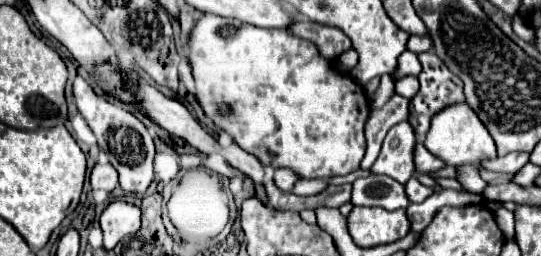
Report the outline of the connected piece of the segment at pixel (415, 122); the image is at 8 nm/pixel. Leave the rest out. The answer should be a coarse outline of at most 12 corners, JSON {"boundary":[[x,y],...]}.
{"boundary":[[434,51],[420,53],[408,123],[424,141],[432,115],[464,101],[464,83]]}

